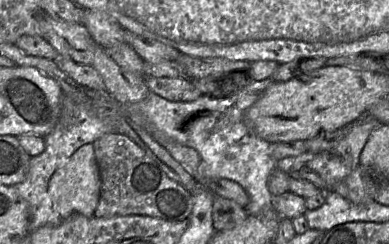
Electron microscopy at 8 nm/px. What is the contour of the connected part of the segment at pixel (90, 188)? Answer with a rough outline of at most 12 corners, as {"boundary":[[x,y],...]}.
{"boundary":[[92,144],[78,148],[48,186],[62,220],[94,216],[100,173]]}

